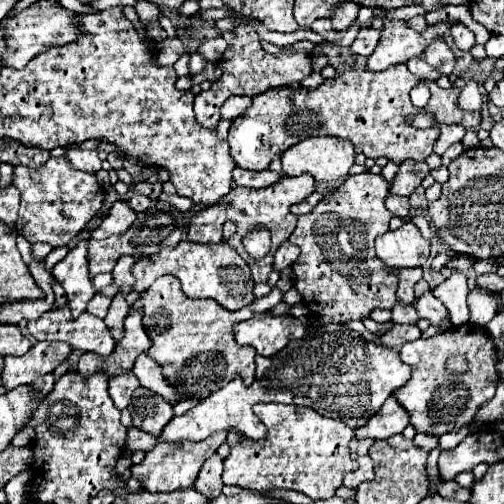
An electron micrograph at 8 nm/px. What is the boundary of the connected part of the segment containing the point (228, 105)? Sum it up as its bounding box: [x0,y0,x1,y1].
[221,97,251,121]

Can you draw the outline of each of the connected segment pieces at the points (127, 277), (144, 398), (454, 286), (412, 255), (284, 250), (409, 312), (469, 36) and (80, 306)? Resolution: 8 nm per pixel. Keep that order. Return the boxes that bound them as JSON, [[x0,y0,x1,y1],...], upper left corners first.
[[113,255,141,287],[127,387,175,437],[433,273,469,325],[375,223,431,267],[273,241,299,271],[393,305,419,325],[451,23,475,51],[51,239,95,319]]

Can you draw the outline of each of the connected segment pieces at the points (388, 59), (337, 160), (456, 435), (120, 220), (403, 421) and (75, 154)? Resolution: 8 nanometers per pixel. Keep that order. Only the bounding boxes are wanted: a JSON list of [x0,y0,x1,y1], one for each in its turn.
[[367,21,451,71],[281,137,355,183],[438,427,468,450],[91,201,137,239],[355,397,409,439],[65,149,102,174]]

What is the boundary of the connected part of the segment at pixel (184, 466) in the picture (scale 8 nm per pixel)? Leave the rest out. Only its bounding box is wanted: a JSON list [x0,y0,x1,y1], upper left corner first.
[131,433,227,493]

